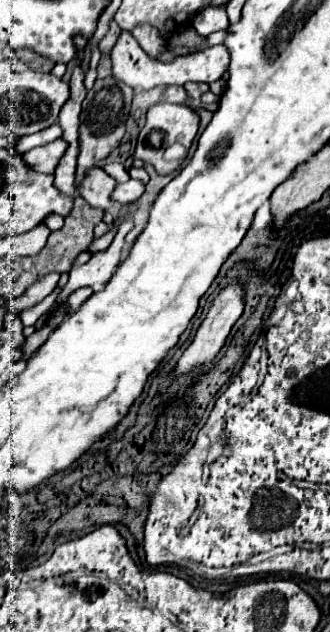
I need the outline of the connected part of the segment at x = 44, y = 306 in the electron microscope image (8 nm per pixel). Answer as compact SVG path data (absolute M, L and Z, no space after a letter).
M56 287L54 291L52 291L52 293L41 303L38 303L36 307L30 307L30 309L20 311L18 315L20 315L20 319L22 319L22 325L24 325L24 327L32 327L32 325L38 321L38 317L40 317L44 311L48 311L48 307L56 301L56 297L58 297L58 293L60 293L62 289L62 287Z

